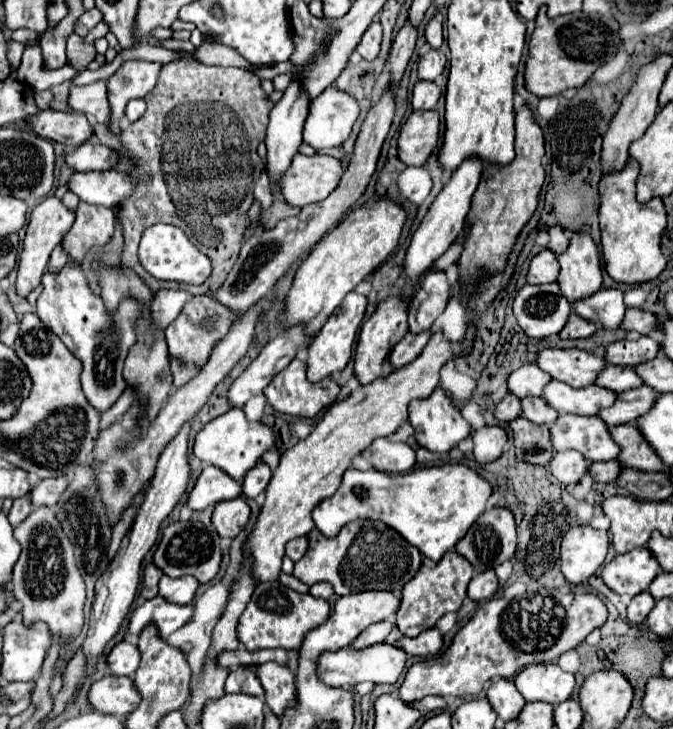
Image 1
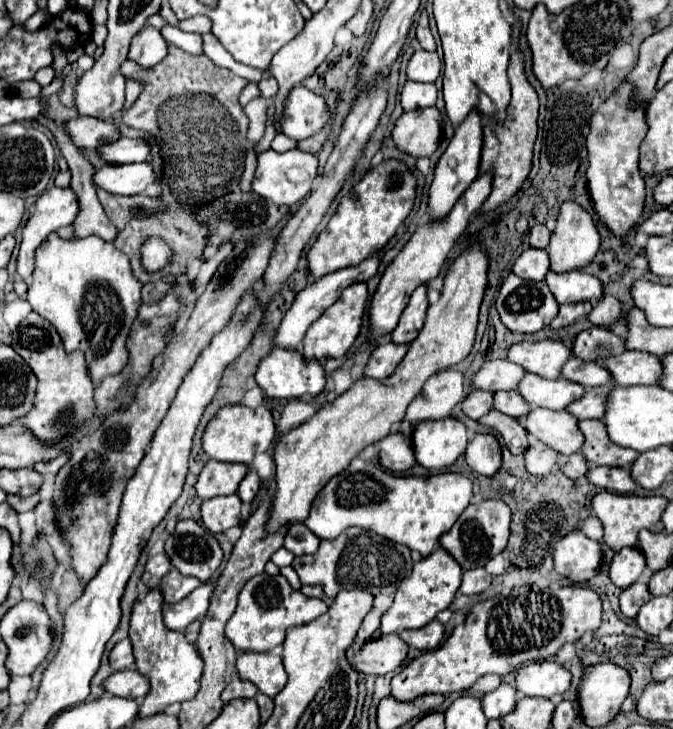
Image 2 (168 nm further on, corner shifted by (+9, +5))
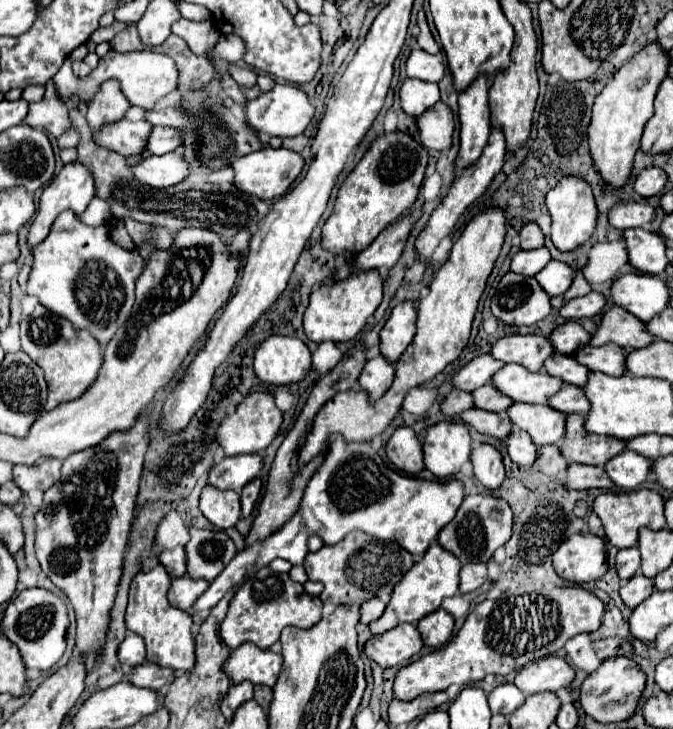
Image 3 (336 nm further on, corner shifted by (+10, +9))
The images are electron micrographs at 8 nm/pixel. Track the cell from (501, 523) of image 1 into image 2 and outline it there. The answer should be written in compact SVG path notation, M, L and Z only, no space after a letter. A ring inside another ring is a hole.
M483 500L479 504L469 504L463 516L459 516L457 524L445 536L441 536L439 546L445 548L463 570L485 566L493 556L501 554L509 540L509 524L511 524L511 508L503 500Z

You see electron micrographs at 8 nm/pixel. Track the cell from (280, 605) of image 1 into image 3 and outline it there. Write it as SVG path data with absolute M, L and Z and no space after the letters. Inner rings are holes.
M268 566L260 568L252 578L238 586L228 614L222 622L220 636L230 646L230 650L238 648L242 642L252 642L262 650L270 648L276 640L280 640L280 632L286 626L310 628L322 618L322 602L316 596L304 592L302 584L290 580L288 574L276 574Z

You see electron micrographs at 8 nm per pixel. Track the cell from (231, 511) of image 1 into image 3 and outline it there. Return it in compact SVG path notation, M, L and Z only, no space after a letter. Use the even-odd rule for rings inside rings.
M204 488L200 494L200 510L216 528L232 528L240 518L240 496L218 488Z

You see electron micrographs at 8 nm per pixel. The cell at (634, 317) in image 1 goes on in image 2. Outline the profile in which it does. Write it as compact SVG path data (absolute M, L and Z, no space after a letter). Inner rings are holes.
M603 296L595 306L593 310L589 312L587 320L593 324L593 326L611 326L615 324L615 320L621 316L621 302L613 296Z

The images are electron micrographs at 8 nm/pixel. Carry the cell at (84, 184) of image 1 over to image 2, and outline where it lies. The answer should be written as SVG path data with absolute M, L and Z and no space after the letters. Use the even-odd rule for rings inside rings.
M149 162L111 164L95 172L95 186L121 196L141 194L153 182L155 182L155 174Z

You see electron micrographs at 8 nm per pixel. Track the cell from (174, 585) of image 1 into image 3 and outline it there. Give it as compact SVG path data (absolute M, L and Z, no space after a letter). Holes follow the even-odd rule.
M180 576L172 578L170 590L168 590L168 602L180 610L188 610L190 604L194 604L196 596L208 588L208 582L202 578L190 578L190 576Z

